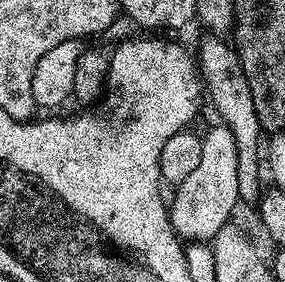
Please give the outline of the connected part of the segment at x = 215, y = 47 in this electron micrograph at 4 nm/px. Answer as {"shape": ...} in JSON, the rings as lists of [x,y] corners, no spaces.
{"shape":[[[205,35],[201,46],[195,49],[204,92],[207,101],[213,104],[218,113],[220,124],[226,125],[235,135],[235,145],[239,151],[239,195],[244,204],[256,206],[263,192],[261,186],[261,169],[263,173],[263,157],[257,154],[261,145],[263,130],[259,123],[259,115],[255,115],[255,102],[251,99],[251,86],[247,83],[247,75],[243,75],[243,63],[239,63],[239,55],[232,44],[212,35]]]}

